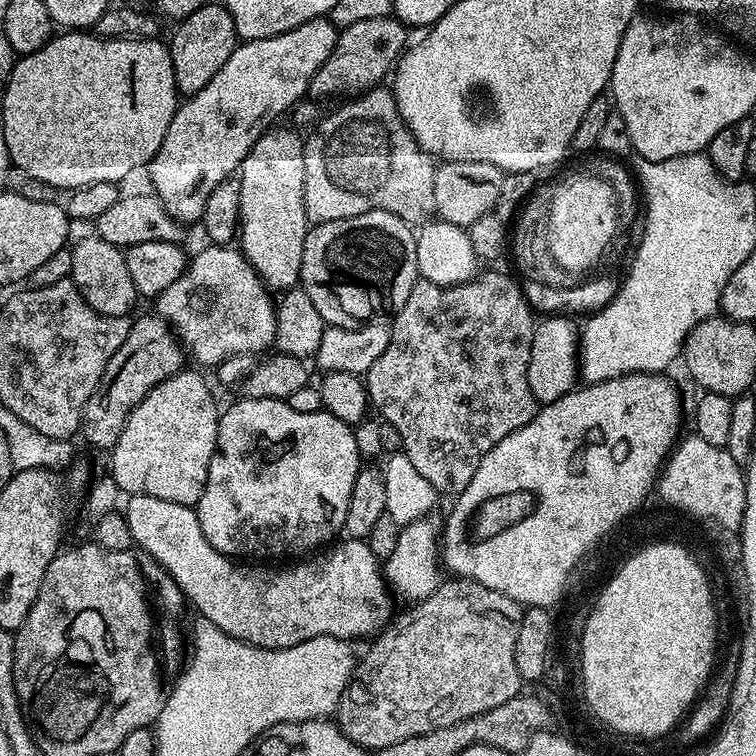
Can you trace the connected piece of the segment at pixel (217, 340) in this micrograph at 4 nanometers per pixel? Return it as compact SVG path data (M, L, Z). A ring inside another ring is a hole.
M207 246L189 259L178 282L170 282L160 296L155 297L155 315L168 322L185 353L200 364L217 366L234 355L252 356L263 348L272 348L276 339L276 307L273 293L250 266L243 252L232 246Z

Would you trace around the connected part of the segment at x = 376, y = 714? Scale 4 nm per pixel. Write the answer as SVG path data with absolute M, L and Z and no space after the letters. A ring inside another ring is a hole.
M448 578L438 586L438 590L434 590L434 594L413 603L409 607L412 608L409 612L404 612L401 616L399 613L371 641L373 644L365 650L364 656L362 652L362 655L357 659L356 671L353 672L352 679L348 681L346 690L342 694L334 713L334 720L338 727L361 748L375 750L390 746L394 742L402 742L402 738L414 738L418 734L426 734L430 730L438 730L444 726L454 726L456 722L462 722L466 718L474 718L478 714L494 710L494 706L502 706L502 702L510 702L510 698L521 695L522 681L518 674L518 666L514 662L514 646L518 642L522 606L517 600L511 600L509 597L504 600L506 596L506 594L498 594L498 590L490 590L490 586L482 586L476 580Z

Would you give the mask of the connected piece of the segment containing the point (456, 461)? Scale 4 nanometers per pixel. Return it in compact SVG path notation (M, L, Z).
M481 271L479 275L464 284L447 286L435 284L423 278L417 279L414 290L410 290L410 298L406 298L406 306L399 308L391 317L390 346L386 346L386 350L379 356L378 362L374 362L374 366L370 366L370 370L366 373L369 405L375 411L376 408L380 411L378 416L383 423L394 426L394 430L398 430L398 434L402 434L402 451L410 458L410 462L414 462L414 467L422 474L422 478L426 478L426 482L430 482L430 486L434 486L437 494L444 495L445 492L448 498L455 497L462 490L466 490L466 486L470 486L470 478L474 478L482 458L486 458L486 454L490 454L490 450L494 450L494 446L498 446L498 442L502 442L502 438L506 438L510 434L514 434L514 430L526 426L526 422L533 420L538 411L538 402L530 390L528 381L530 350L537 326L534 313L526 302L519 283L515 284L504 272L483 272Z

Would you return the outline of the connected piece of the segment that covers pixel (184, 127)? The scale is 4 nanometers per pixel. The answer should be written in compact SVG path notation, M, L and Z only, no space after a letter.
M331 19L311 20L294 30L286 30L286 34L278 34L274 38L258 38L237 43L236 48L226 58L222 70L198 90L198 94L187 97L177 107L174 118L166 130L166 138L162 138L162 146L156 151L156 157L146 166L146 173L152 179L151 191L160 199L162 206L185 226L196 224L206 210L207 198L219 183L239 169L240 163L250 154L258 136L264 135L266 129L280 115L287 113L305 99L312 87L314 74L330 58L330 50L334 50L338 29Z

